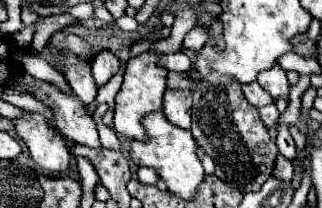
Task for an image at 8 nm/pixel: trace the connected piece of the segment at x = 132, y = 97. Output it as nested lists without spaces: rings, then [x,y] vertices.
[[[143,52],[135,58],[129,58],[127,68],[125,68],[125,80],[121,84],[121,90],[115,96],[115,118],[113,118],[113,128],[115,132],[129,136],[133,140],[147,140],[147,130],[143,128],[143,118],[151,112],[161,112],[163,110],[163,94],[165,94],[165,76],[167,70],[157,66],[159,56]]]

